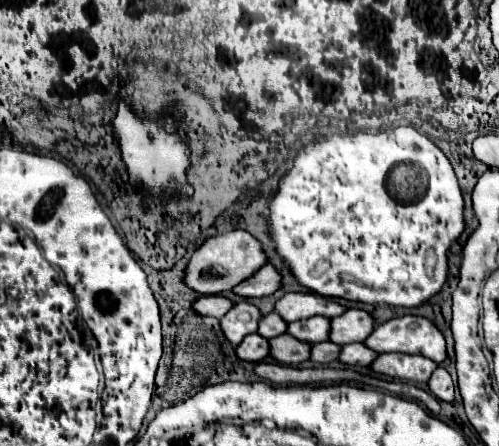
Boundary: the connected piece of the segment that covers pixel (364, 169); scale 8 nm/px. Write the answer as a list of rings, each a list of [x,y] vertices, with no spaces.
[[[412,126],[378,134],[316,136],[298,150],[292,164],[268,200],[268,234],[300,286],[326,298],[398,308],[418,308],[440,294],[448,278],[448,250],[466,230],[466,222],[452,164],[432,140]]]

